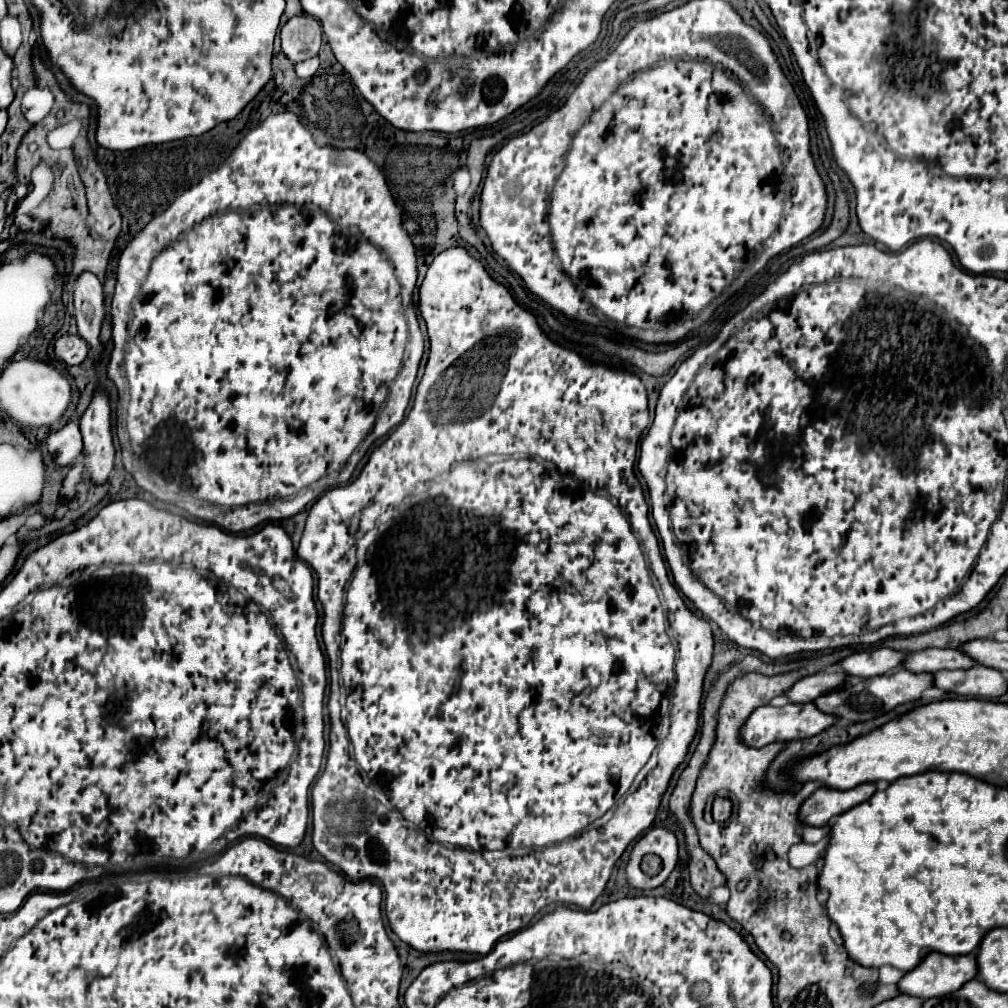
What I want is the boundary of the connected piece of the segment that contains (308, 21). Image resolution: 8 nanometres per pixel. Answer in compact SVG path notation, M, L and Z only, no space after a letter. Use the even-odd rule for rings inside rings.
M295 16L281 28L281 50L293 62L317 56L321 48L321 26L311 16Z

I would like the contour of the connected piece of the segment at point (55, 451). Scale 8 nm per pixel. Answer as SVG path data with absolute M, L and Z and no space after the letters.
M75 416L69 420L67 426L63 426L61 430L53 432L47 438L47 450L49 450L49 456L53 458L55 468L69 466L81 454L83 442L81 442L81 432Z

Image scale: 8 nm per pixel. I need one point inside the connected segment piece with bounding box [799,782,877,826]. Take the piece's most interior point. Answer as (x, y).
(823, 805)

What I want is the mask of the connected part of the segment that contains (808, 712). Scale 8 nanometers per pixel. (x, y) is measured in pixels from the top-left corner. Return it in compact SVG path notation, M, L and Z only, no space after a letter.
M813 702L807 704L787 704L783 708L775 708L771 704L757 708L749 720L745 722L745 726L741 728L741 740L747 746L759 748L759 746L767 746L771 742L789 742L789 740L803 740L803 738L811 738L821 734L823 730L827 730L829 726L833 726L837 720L837 716L825 714L819 708L815 708Z

